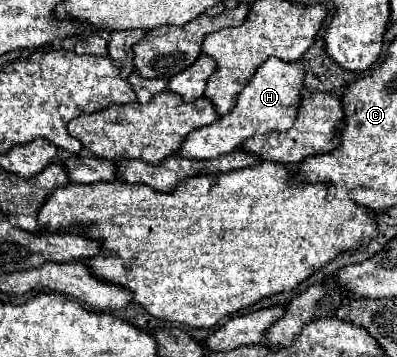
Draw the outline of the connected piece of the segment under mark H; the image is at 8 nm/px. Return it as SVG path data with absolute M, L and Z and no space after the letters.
M268 58L258 68L250 84L238 94L236 108L230 114L222 116L220 122L190 132L188 140L184 140L178 154L190 159L212 159L220 154L234 152L242 142L252 138L258 130L268 134L292 128L302 100L300 90L304 88L304 78L306 78L306 68L302 62L282 62L280 58Z

